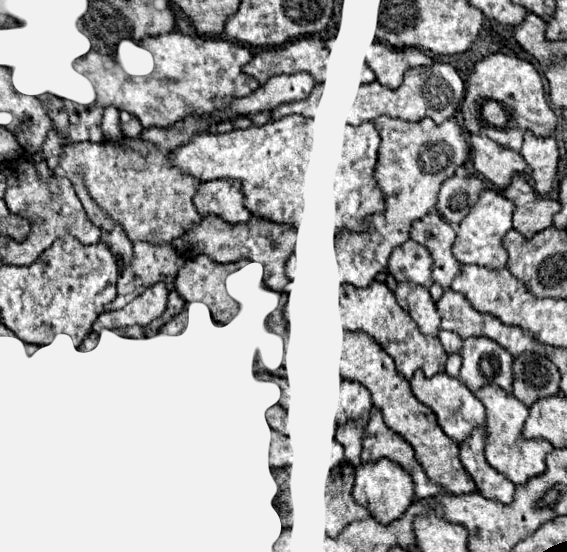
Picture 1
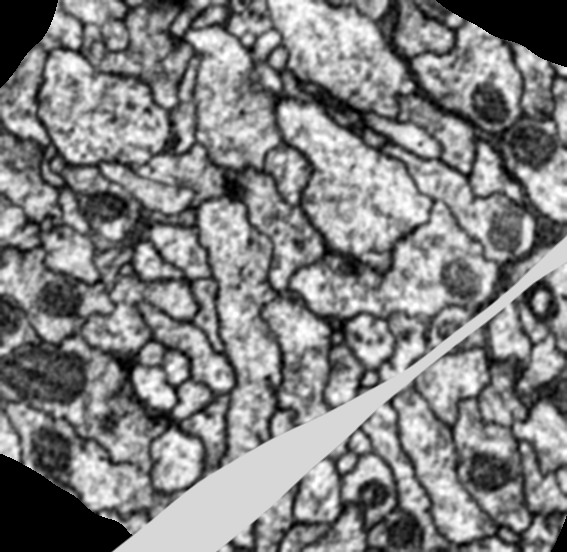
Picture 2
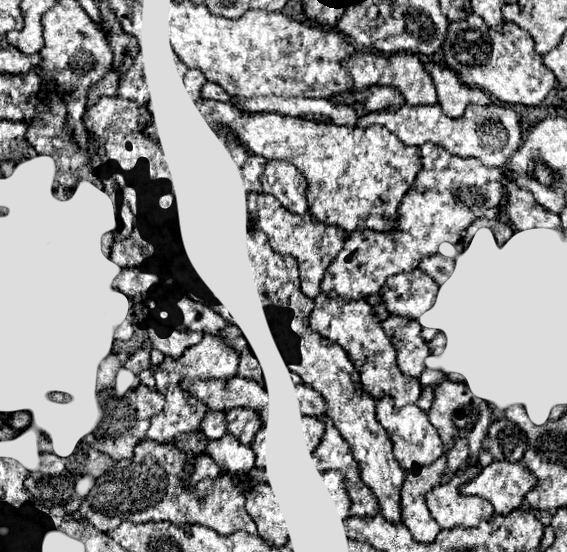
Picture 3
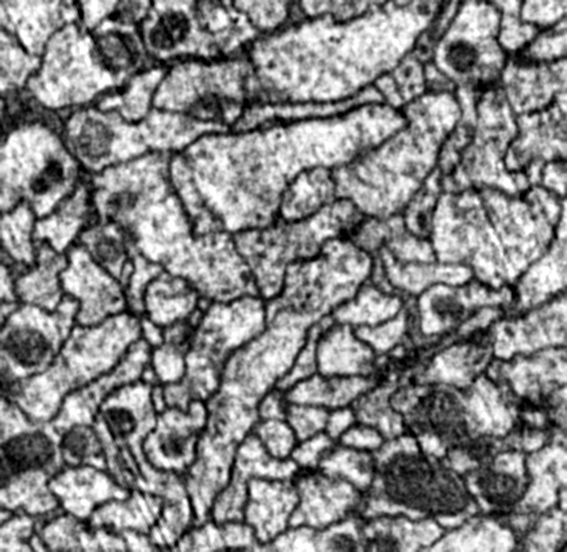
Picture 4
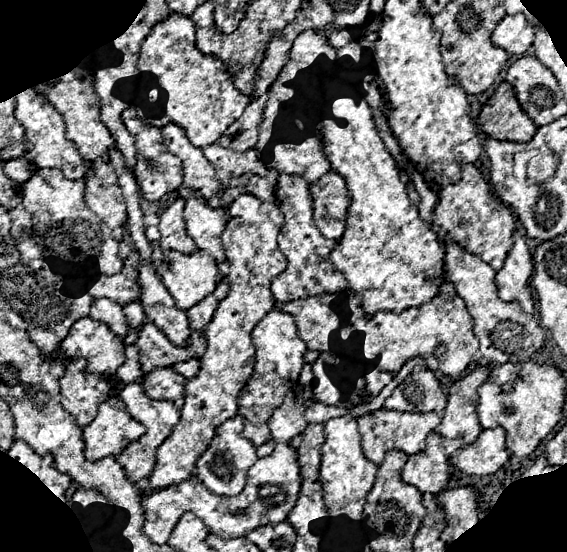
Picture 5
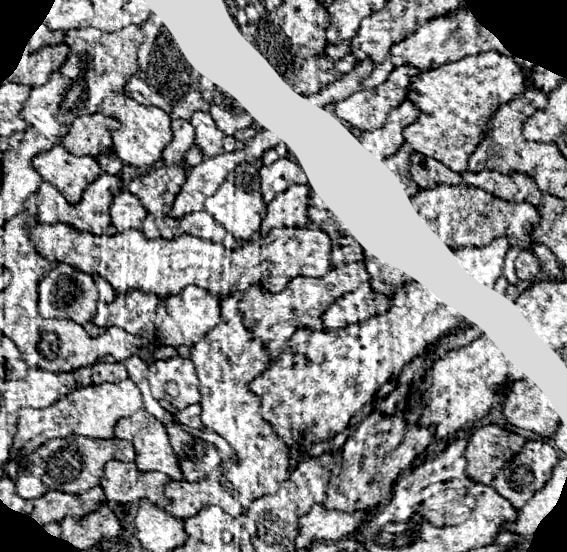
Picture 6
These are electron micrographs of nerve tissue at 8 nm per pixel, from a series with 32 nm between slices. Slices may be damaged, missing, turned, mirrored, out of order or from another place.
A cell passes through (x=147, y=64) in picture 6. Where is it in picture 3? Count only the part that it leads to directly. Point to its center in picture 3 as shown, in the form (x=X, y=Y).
(x=152, y=488)

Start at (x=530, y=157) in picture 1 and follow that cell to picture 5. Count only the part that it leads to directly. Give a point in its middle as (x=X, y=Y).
(x=487, y=454)

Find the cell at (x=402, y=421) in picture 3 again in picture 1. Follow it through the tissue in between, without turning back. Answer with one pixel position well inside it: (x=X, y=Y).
(x=459, y=412)

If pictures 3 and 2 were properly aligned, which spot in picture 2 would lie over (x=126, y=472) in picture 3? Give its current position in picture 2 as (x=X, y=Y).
(x=47, y=355)

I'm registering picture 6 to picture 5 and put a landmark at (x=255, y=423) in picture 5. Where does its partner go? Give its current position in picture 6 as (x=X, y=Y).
(x=111, y=313)

